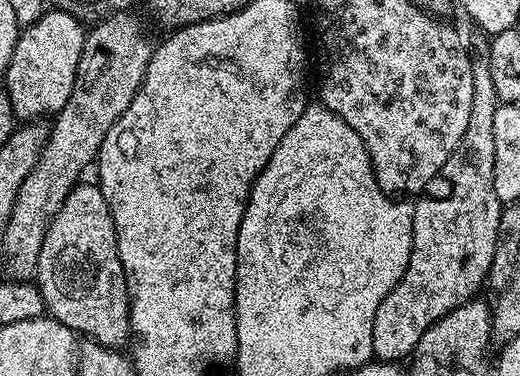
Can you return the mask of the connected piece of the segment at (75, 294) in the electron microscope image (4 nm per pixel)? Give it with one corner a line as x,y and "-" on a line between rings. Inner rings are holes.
98,183
76,184
57,210
50,226
45,230
45,240
41,242
35,280
39,293
43,296
44,309
72,332
108,349
122,349
122,344
129,340
132,335
131,297
127,295
127,279
119,257
119,236
115,233
111,207
107,205

